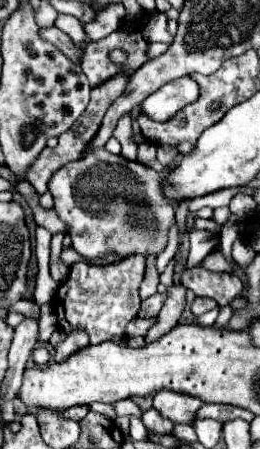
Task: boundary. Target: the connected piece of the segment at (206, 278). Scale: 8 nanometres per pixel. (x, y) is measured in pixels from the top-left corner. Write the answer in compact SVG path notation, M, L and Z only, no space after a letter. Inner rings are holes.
M197 267L193 271L183 271L181 281L189 287L197 297L215 299L219 305L229 305L233 297L241 291L243 283L229 273L209 271L205 267Z

